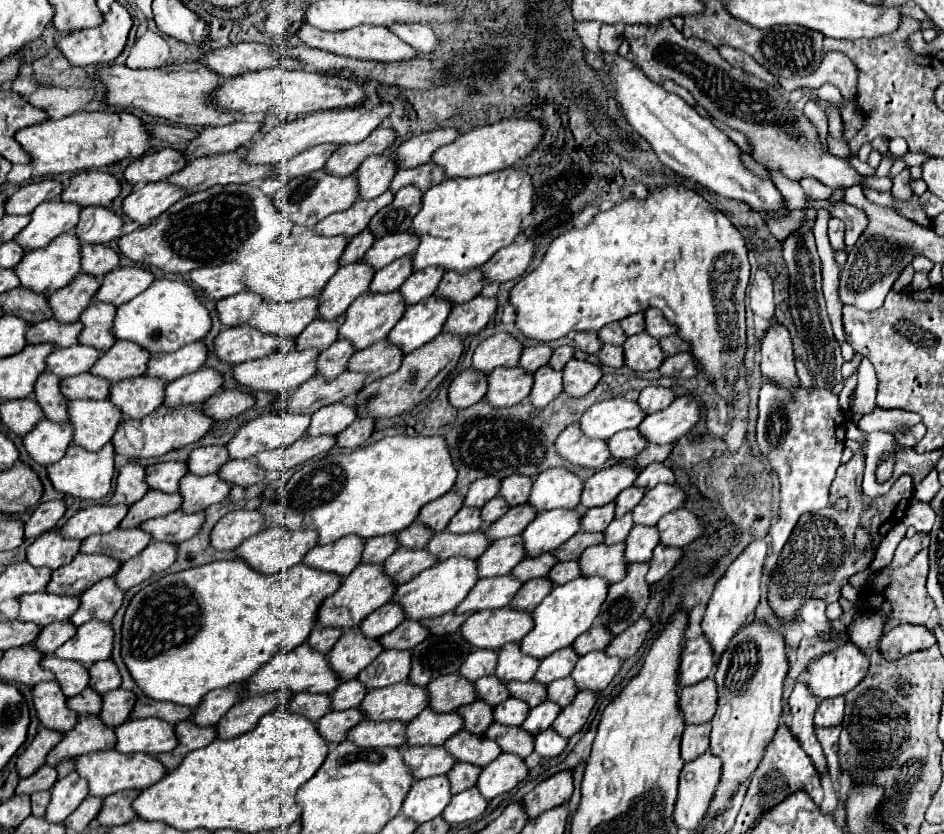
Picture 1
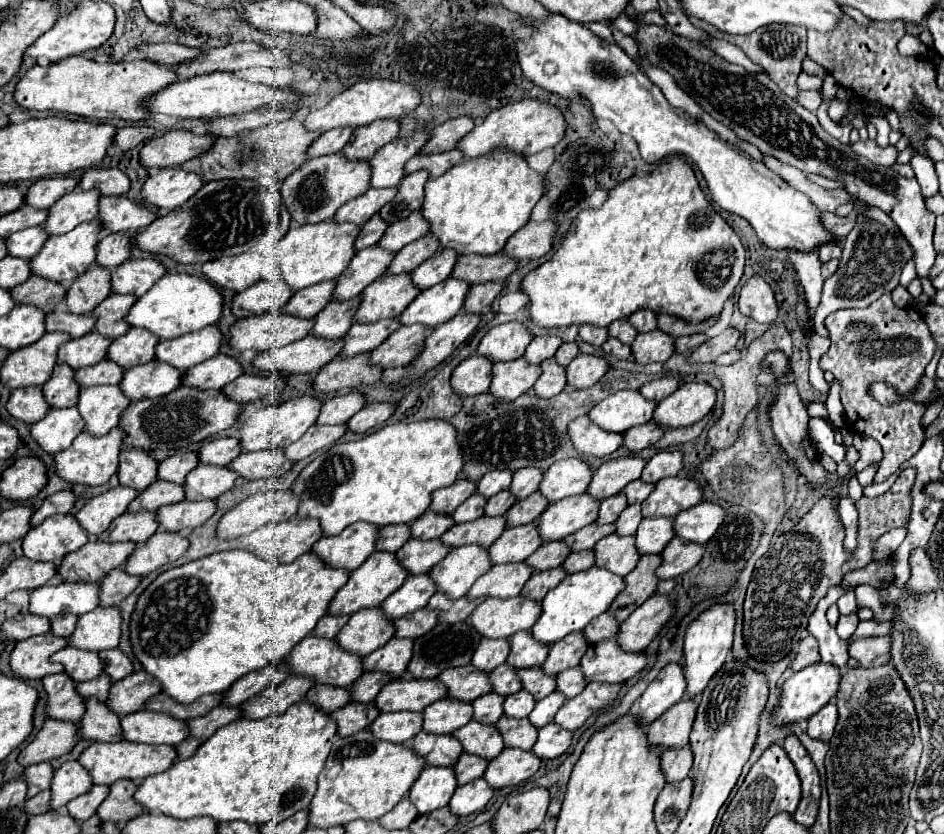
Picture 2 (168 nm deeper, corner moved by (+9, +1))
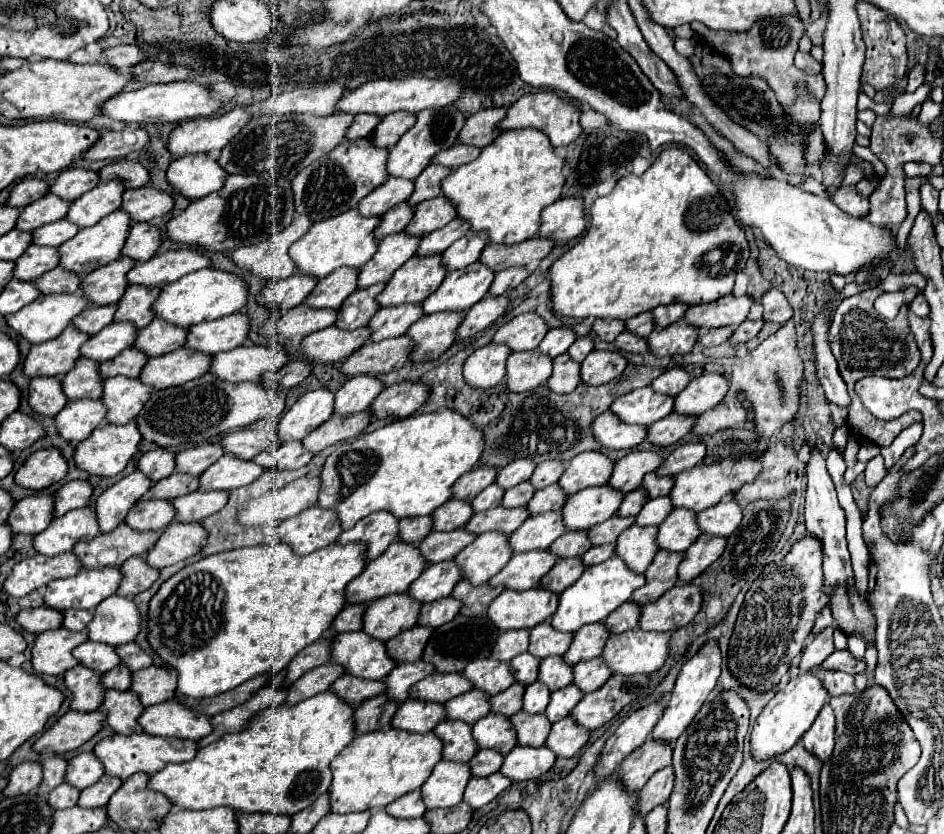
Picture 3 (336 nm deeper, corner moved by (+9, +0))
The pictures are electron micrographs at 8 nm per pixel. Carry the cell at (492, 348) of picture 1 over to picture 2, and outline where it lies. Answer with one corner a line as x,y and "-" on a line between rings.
507,322
491,328
481,340
477,354
491,358
493,362
509,362
521,358
525,348
533,340
533,334
523,322

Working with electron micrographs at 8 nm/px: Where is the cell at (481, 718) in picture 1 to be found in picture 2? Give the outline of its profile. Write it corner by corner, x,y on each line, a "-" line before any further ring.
489,692
487,696
481,696
473,700
473,720
479,720
481,724
495,724
503,716
503,698
497,692

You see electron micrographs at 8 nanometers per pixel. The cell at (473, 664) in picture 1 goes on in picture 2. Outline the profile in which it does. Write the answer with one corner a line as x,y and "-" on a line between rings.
483,638
479,648
475,650
475,656
473,656
473,664
475,668
481,668
485,672
491,672
495,670
499,664
503,664
509,656
509,640
493,640
493,638

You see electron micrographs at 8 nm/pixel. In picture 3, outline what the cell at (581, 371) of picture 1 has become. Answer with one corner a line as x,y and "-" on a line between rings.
591,351
581,363
581,381
587,385
603,385
619,377
627,361
617,351

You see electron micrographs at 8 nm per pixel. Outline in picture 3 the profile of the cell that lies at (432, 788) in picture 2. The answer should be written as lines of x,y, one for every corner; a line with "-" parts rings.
439,761
431,777
421,785
421,797
427,809
453,807
461,801
463,789
471,779
467,763

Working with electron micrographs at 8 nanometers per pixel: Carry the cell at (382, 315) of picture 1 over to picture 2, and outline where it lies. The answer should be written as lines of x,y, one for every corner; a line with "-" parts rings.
385,272
363,290
363,302
355,314
355,322
369,324
399,316
417,296
419,288
411,282
411,274

